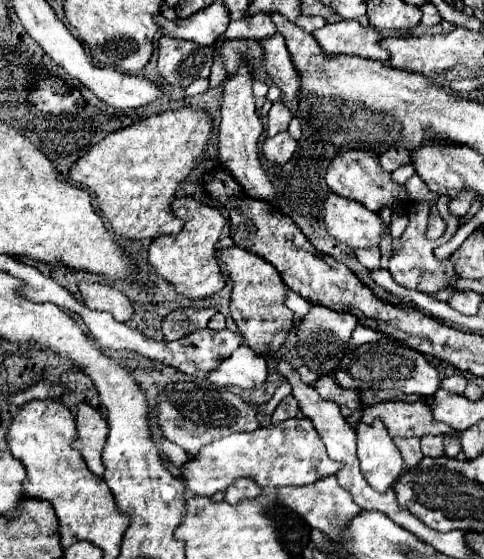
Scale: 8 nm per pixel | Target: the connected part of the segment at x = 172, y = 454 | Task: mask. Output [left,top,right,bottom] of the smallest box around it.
[162,439,190,468]

